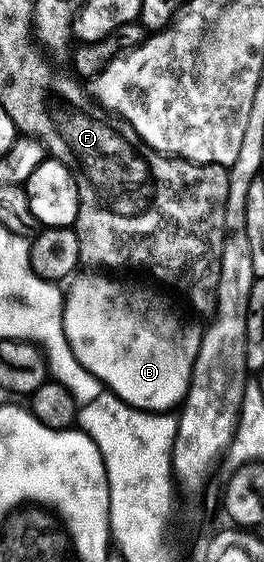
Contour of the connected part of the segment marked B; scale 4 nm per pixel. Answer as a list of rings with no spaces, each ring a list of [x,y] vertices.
[[[103,272],[87,273],[91,274],[80,273],[70,283],[72,286],[66,287],[63,300],[63,327],[69,340],[69,348],[73,348],[73,356],[77,356],[83,367],[98,382],[102,382],[110,393],[134,410],[174,411],[182,403],[190,386],[194,361],[197,360],[197,352],[201,348],[200,327],[182,322],[161,295],[154,294],[143,286],[118,282],[115,279],[118,277],[108,276]]]

